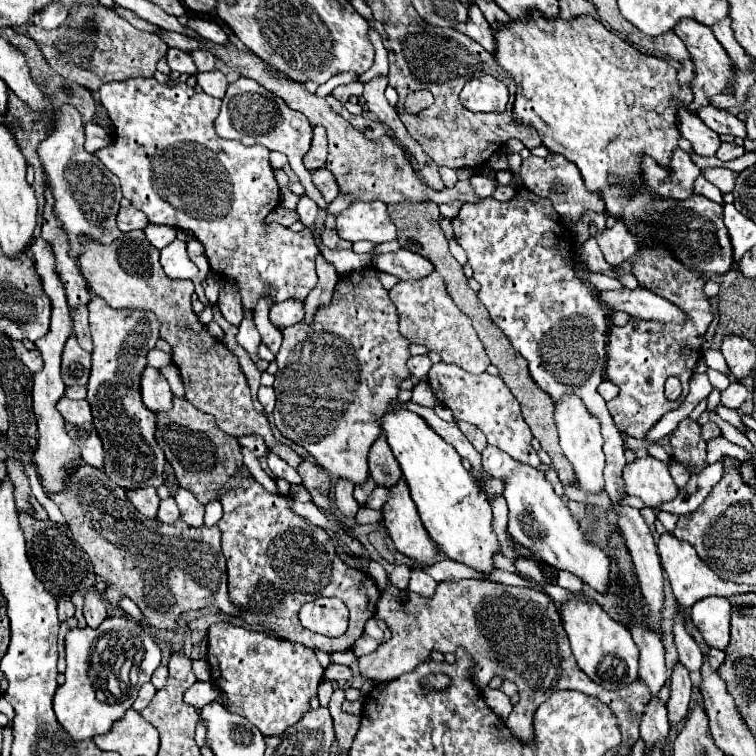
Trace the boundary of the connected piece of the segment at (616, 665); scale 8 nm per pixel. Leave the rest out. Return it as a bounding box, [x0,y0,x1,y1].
[559,600,639,690]

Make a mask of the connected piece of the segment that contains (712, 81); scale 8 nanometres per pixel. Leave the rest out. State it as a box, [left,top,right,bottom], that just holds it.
[673,20,737,112]

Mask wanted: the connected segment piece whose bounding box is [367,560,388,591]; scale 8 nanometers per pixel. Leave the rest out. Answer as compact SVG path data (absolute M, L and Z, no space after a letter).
M371 560L370 562L367 574L375 580L379 590L383 591L388 581L387 573L379 563L376 563L376 561Z

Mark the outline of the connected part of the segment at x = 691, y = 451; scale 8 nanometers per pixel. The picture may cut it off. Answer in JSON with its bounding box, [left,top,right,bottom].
[669,418,707,474]

